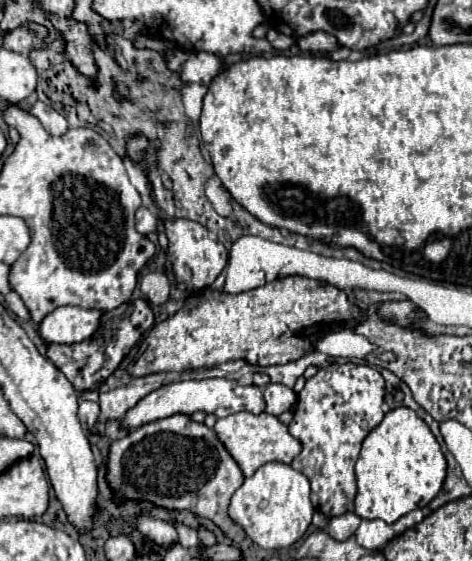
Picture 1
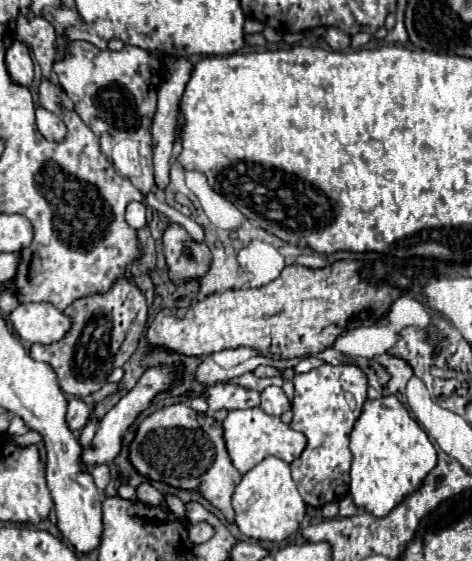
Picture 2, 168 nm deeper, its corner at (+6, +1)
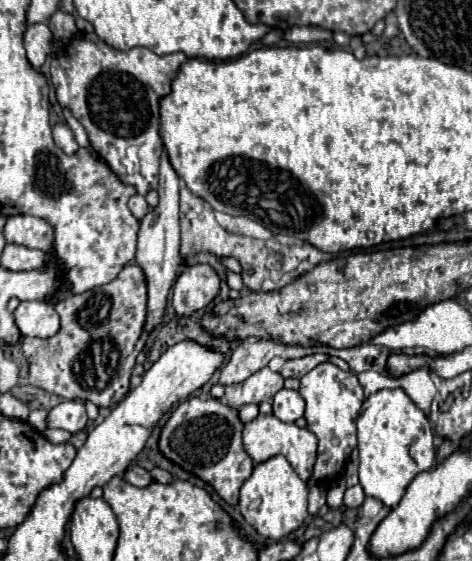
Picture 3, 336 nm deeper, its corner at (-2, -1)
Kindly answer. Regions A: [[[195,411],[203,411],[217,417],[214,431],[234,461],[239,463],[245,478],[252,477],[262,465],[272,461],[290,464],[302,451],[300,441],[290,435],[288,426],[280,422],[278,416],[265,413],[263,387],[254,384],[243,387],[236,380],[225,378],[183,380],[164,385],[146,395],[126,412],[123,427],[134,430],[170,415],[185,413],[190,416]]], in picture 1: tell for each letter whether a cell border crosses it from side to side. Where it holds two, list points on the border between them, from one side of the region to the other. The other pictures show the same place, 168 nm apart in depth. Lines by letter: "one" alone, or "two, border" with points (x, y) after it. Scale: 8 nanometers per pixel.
A: two, border (264, 412), (255, 413), (240, 410), (217, 418)

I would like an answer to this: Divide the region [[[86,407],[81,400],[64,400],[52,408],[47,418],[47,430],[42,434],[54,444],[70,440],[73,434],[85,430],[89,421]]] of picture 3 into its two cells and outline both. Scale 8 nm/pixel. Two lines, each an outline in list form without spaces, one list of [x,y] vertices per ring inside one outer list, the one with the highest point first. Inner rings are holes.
[[[64,400],[52,408],[47,418],[47,428],[61,429],[77,434],[85,430],[89,421],[86,407],[81,400]]]
[[[50,428],[44,430],[42,434],[44,434],[44,437],[46,437],[47,440],[50,440],[50,442],[53,442],[54,444],[67,442],[73,435],[71,434],[71,432],[67,432],[66,430],[50,429]]]

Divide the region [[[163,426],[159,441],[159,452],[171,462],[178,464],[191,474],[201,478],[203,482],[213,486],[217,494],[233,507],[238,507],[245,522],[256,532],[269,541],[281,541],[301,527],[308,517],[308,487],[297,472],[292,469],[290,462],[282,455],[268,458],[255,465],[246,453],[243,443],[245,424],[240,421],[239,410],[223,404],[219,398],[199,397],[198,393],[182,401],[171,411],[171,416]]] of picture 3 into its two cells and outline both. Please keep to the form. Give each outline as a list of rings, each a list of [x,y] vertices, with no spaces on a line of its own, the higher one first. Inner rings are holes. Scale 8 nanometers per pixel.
[[[196,393],[179,403],[165,424],[159,435],[159,452],[213,486],[225,502],[236,507],[242,483],[250,478],[255,465],[244,449],[245,424],[240,421],[239,410],[223,404],[219,398],[202,398]]]
[[[274,456],[254,465],[252,475],[242,483],[237,507],[245,522],[264,539],[281,541],[298,530],[308,517],[308,487],[284,456]]]

